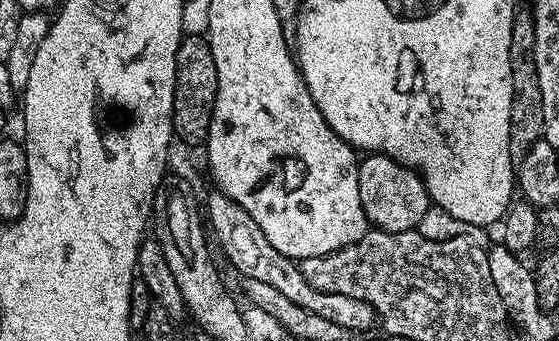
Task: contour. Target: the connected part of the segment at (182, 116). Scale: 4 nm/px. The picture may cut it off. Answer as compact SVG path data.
M201 35L182 36L173 96L173 132L178 142L186 141L189 145L208 142L216 98L217 72L208 40Z

